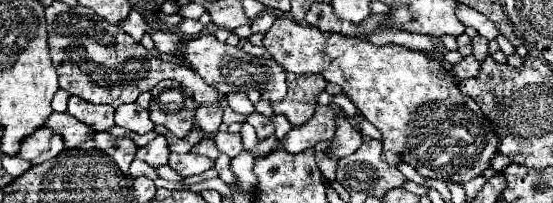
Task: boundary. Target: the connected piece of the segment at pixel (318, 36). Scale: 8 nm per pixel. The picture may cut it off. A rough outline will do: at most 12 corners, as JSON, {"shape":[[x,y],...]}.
{"shape":[[279,18],[293,74],[339,84],[383,158],[465,184],[499,136],[441,60]]}

